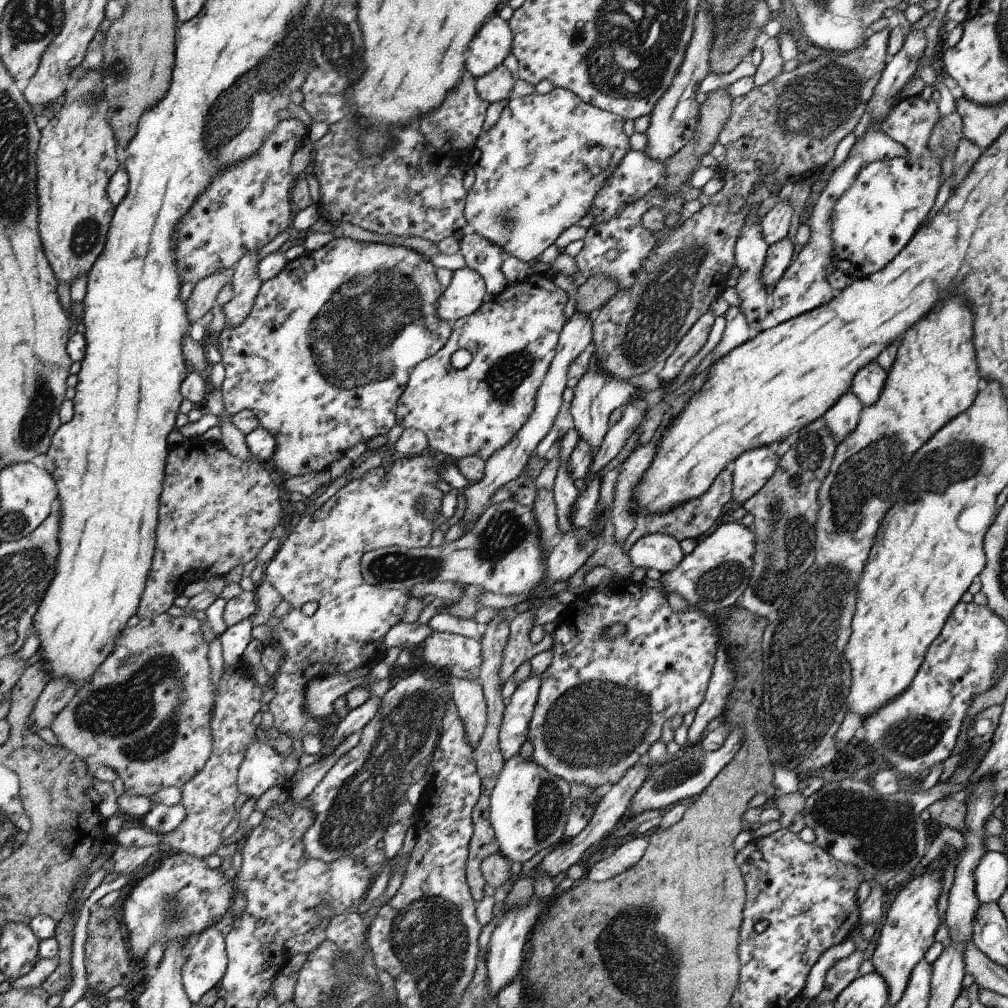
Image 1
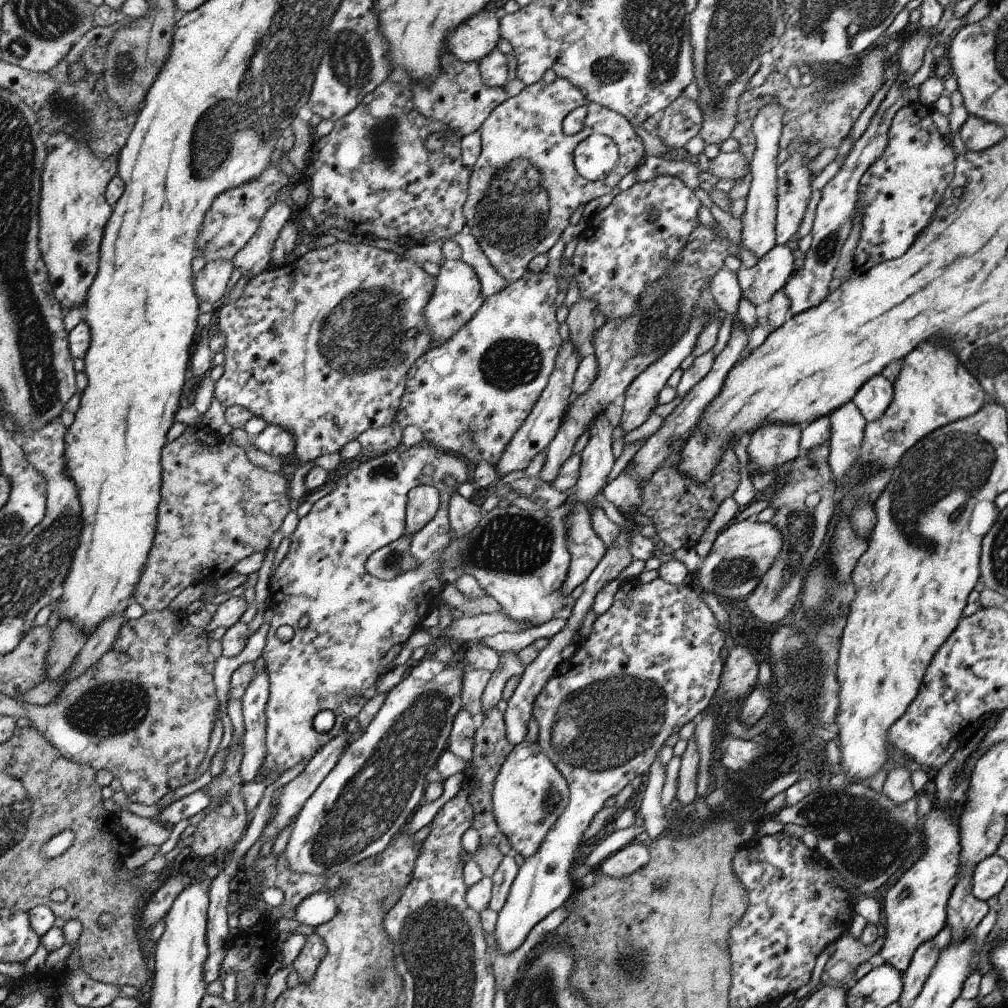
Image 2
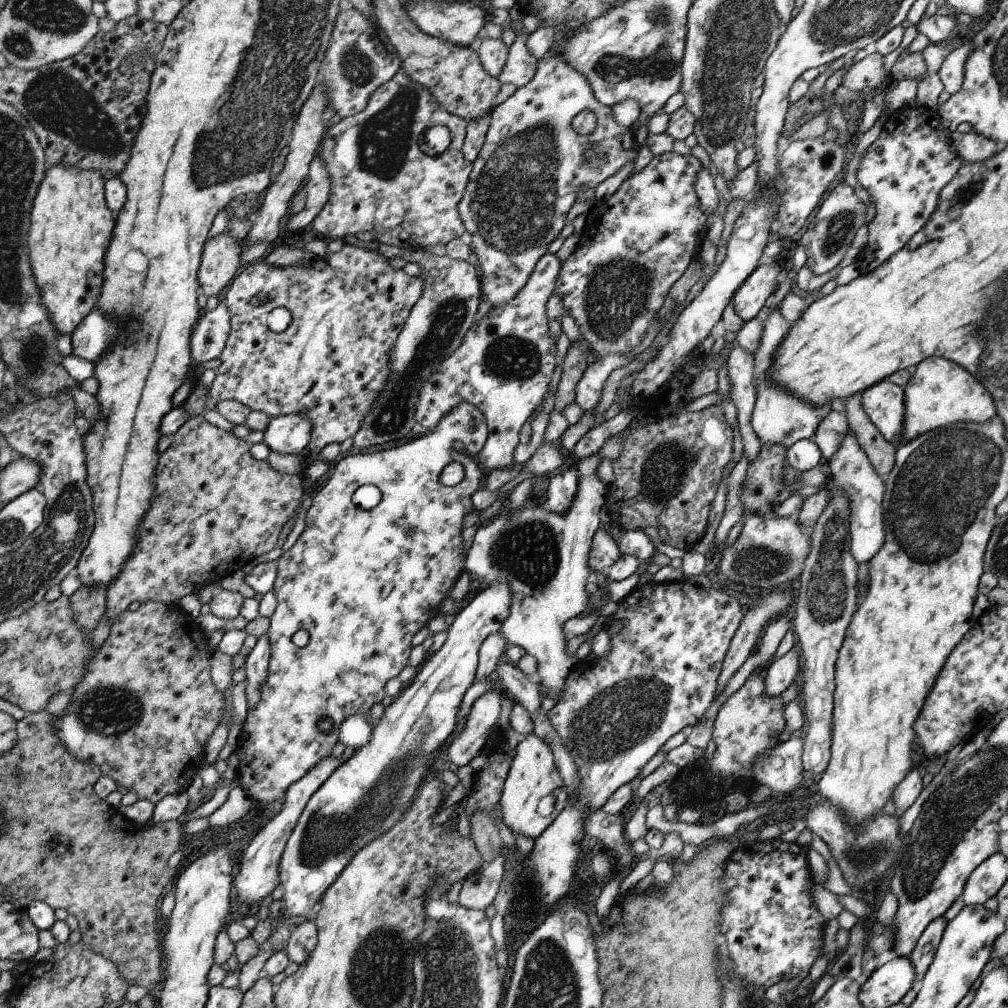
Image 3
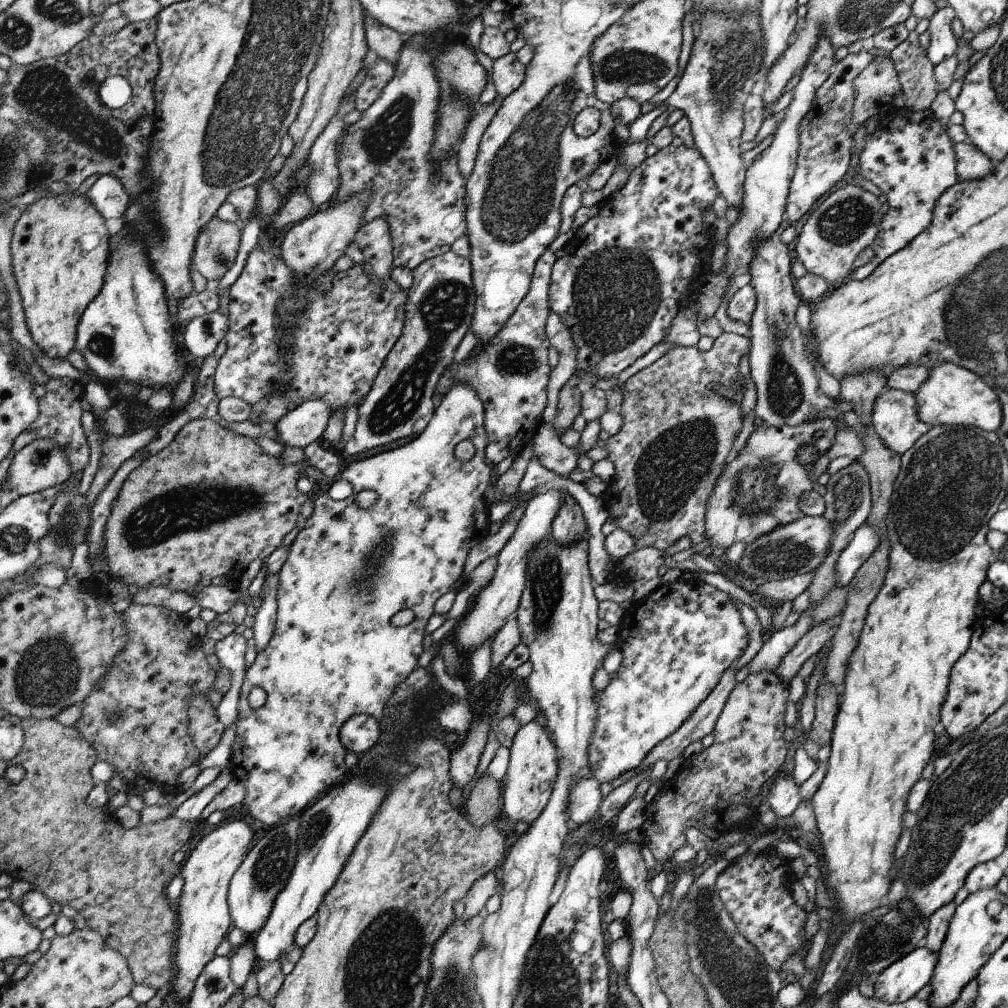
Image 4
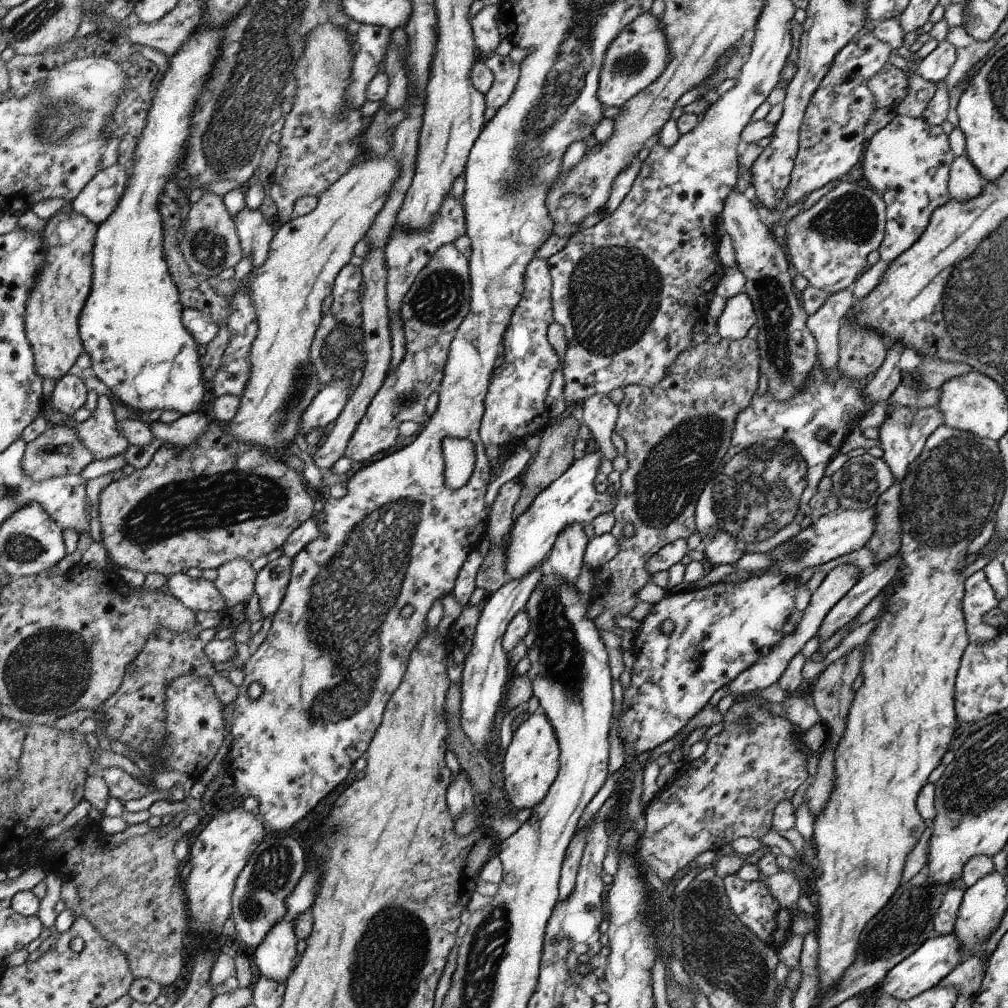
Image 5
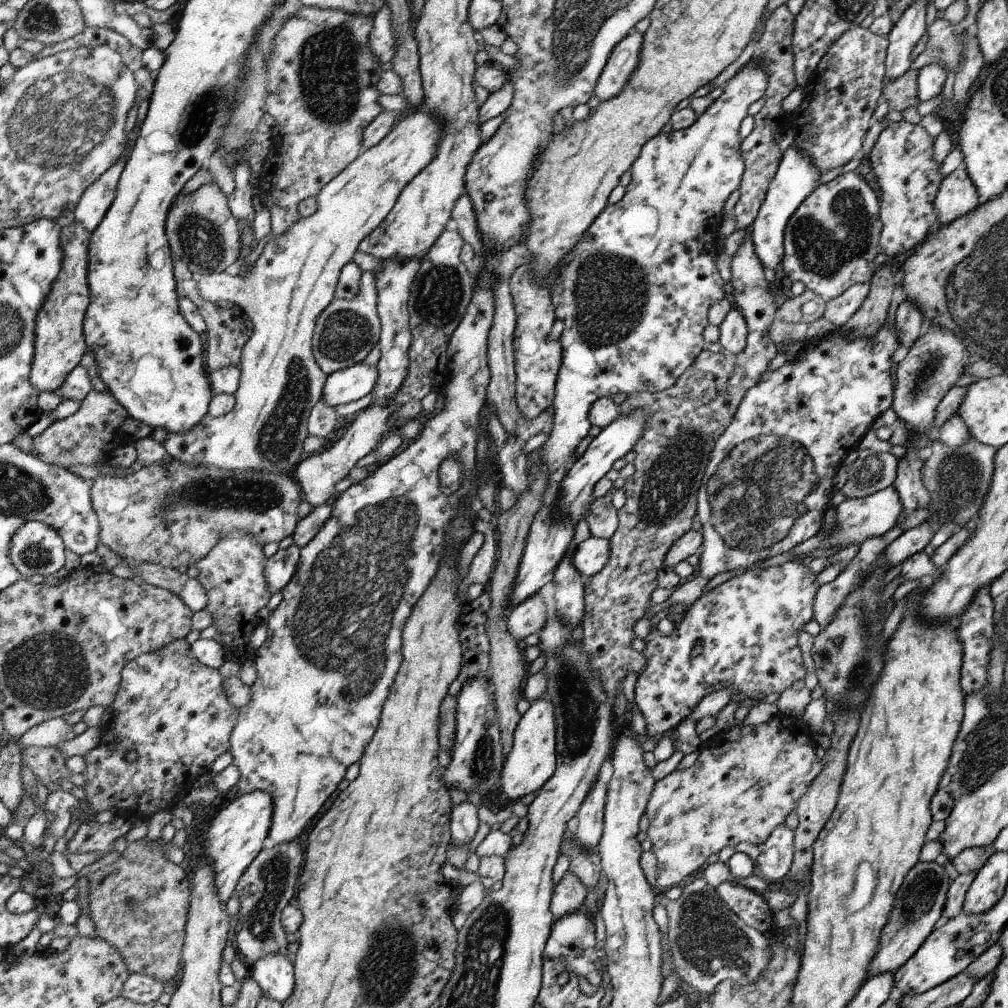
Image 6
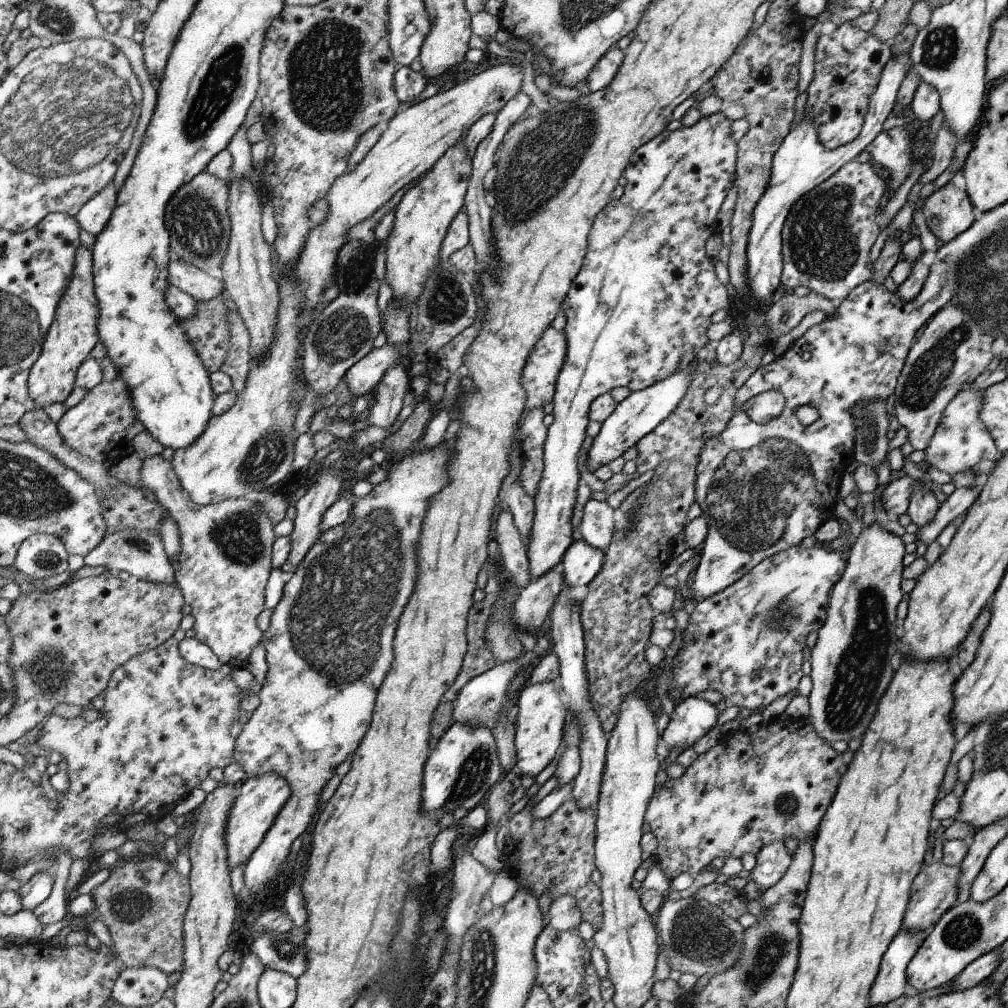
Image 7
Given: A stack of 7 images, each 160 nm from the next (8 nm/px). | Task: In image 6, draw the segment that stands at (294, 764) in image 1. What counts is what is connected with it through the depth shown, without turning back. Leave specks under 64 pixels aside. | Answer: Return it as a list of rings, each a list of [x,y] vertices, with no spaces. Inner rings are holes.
[[[293,544],[286,549],[278,549],[272,557],[267,559],[266,579],[270,592],[281,591],[294,576],[299,561],[299,552],[300,548]]]

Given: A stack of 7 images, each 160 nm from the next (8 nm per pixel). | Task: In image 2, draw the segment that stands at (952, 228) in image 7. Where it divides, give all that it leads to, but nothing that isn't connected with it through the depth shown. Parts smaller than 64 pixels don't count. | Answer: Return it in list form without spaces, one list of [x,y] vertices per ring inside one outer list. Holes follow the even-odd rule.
[[[970,114],[959,133],[968,151],[983,151],[1006,136],[1006,130],[999,124]]]

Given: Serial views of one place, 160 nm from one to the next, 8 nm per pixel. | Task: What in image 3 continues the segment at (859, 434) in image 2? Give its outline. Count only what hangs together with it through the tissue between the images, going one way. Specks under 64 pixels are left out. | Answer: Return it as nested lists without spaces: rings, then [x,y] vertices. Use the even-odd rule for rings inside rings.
[[[852,432],[846,433],[845,439],[835,455],[830,457],[827,461],[830,466],[830,472],[832,473],[832,480],[842,491],[846,493],[849,500],[849,529],[851,532],[851,555],[857,560],[858,564],[862,562],[868,562],[875,554],[880,550],[880,547],[885,541],[885,532],[883,525],[882,514],[882,501],[885,491],[885,481],[881,476],[873,469],[872,463],[868,458],[868,455],[864,452],[864,449],[860,446],[856,435]]]

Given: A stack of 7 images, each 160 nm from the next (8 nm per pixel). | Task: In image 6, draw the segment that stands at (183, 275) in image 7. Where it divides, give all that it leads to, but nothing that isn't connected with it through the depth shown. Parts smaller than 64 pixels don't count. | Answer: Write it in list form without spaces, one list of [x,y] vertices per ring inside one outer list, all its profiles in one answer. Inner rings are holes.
[[[423,108],[416,110],[416,112],[406,112],[401,114],[398,122],[394,125],[392,130],[377,144],[370,147],[368,150],[362,152],[358,159],[350,163],[338,176],[335,176],[322,191],[319,192],[317,197],[317,211],[309,217],[300,217],[299,222],[292,228],[288,229],[283,235],[272,234],[269,242],[264,246],[262,254],[254,263],[253,267],[245,275],[231,275],[228,272],[221,272],[219,275],[202,275],[197,277],[199,286],[199,293],[205,301],[220,304],[222,301],[230,301],[237,304],[245,311],[245,314],[250,322],[253,324],[253,335],[250,336],[242,349],[242,356],[240,368],[242,376],[240,378],[239,388],[235,392],[235,405],[234,408],[224,416],[210,417],[208,414],[203,416],[202,422],[198,426],[192,427],[187,432],[183,433],[170,433],[163,442],[166,452],[176,460],[182,461],[189,465],[204,465],[205,467],[218,467],[219,469],[256,469],[257,471],[272,471],[275,473],[286,473],[294,464],[300,462],[300,454],[302,454],[302,440],[306,438],[306,420],[311,416],[310,410],[314,410],[319,400],[323,396],[323,388],[326,386],[327,375],[319,367],[315,361],[314,355],[314,332],[318,318],[323,314],[323,311],[330,306],[335,298],[335,288],[339,282],[339,276],[342,274],[343,267],[352,261],[352,257],[359,250],[359,245],[363,239],[375,231],[376,228],[383,223],[390,212],[395,208],[395,204],[399,200],[399,196],[406,186],[419,175],[435,158],[439,140],[441,137],[441,128],[443,121],[440,121],[435,115],[431,115]]]

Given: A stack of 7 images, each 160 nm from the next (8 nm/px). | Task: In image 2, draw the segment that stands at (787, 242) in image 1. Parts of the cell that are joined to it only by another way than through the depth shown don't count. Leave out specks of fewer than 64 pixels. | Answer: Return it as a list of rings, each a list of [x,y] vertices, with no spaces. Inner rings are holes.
[[[776,245],[751,268],[735,273],[742,297],[758,306],[770,301],[773,294],[782,290],[794,272],[794,253],[788,245]]]

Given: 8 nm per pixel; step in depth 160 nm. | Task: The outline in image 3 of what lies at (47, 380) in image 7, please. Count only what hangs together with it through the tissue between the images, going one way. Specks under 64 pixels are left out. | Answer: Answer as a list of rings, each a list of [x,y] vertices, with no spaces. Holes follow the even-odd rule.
[[[58,163],[48,169],[33,205],[29,259],[41,290],[41,301],[49,310],[53,327],[61,335],[74,332],[92,312],[100,294],[104,252],[114,228],[114,214],[107,207],[105,182],[98,169],[79,169]]]

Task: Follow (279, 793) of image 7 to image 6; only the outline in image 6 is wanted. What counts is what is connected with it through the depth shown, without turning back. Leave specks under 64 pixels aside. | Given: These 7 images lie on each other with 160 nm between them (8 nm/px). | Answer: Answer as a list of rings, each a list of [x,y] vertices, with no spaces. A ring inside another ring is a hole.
[[[253,787],[250,793],[240,796],[214,816],[204,844],[204,858],[211,859],[217,895],[223,903],[230,900],[244,871],[251,866],[256,856],[263,850],[264,839],[270,835],[273,818],[274,801],[259,787]]]

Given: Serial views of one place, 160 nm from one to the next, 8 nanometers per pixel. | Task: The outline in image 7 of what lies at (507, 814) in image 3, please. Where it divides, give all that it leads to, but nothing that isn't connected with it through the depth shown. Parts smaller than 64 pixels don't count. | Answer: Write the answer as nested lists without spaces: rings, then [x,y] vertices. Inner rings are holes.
[[[552,681],[535,685],[526,684],[518,692],[515,701],[519,708],[518,717],[515,720],[517,759],[514,778],[516,780],[521,776],[536,778],[560,752],[569,710],[560,701],[555,685]]]

